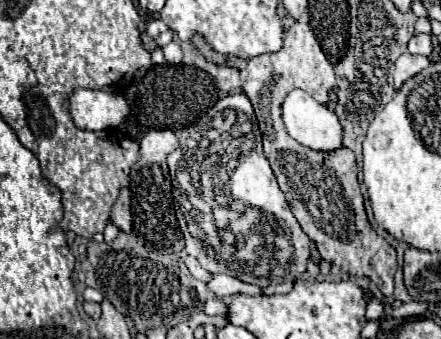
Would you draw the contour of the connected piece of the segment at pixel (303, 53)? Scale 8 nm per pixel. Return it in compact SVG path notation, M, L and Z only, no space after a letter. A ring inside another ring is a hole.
M295 22L283 38L283 46L271 54L259 54L249 60L247 68L241 70L241 86L249 96L259 128L263 132L265 158L277 178L281 192L285 194L293 216L301 224L303 232L315 242L323 260L339 266L357 278L369 278L385 298L393 296L393 276L397 270L395 248L377 236L371 228L363 194L357 180L357 160L349 148L337 148L335 152L311 150L297 144L285 132L281 122L281 100L289 90L301 88L315 96L317 102L327 104L329 92L335 84L333 66L321 50L313 30L307 24Z

